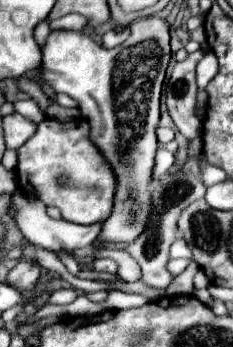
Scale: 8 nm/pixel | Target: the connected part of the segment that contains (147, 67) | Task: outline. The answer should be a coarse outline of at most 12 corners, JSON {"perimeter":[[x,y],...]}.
{"perimeter":[[169,22],[111,50],[51,32],[43,78],[79,102],[117,188],[97,242],[151,220]]}

